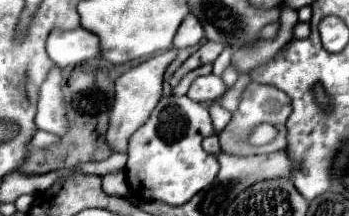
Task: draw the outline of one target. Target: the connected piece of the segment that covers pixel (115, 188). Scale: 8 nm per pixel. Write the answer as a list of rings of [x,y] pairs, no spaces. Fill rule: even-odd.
[[[124,171],[112,173],[102,178],[102,188],[109,195],[127,196],[129,195],[129,187]]]

